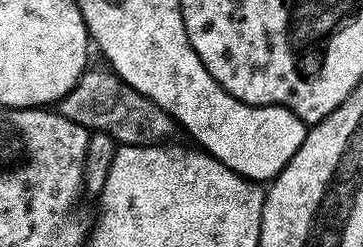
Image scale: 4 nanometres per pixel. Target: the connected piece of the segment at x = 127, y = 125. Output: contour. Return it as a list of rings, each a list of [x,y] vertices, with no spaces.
[[[91,67],[82,73],[82,77],[64,94],[64,98],[58,101],[56,111],[64,118],[84,126],[90,132],[103,132],[117,140],[119,145],[131,144],[132,146],[148,146],[149,144],[161,144],[169,141],[176,125],[172,117],[156,102],[144,98],[132,86],[128,86],[118,76],[109,70]]]

